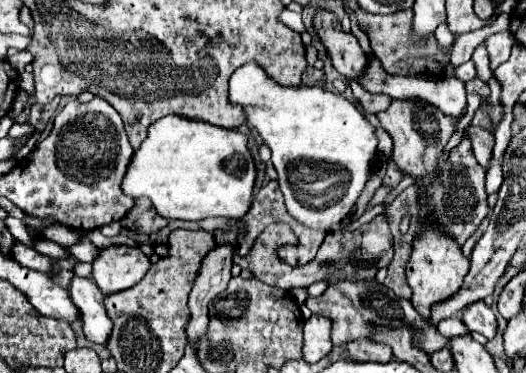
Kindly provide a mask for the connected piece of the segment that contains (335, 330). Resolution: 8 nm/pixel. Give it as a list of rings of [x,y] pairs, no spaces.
[[[341,280],[335,284],[329,284],[329,288],[319,298],[307,298],[307,308],[315,316],[325,316],[331,320],[331,342],[333,346],[341,346],[345,342],[351,342],[353,338],[371,336],[375,326],[383,328],[411,328],[415,334],[411,338],[411,344],[425,354],[439,352],[443,348],[449,348],[449,338],[441,336],[437,326],[425,322],[417,310],[413,310],[411,302],[405,298],[397,298],[393,290],[389,290],[385,284],[379,284],[377,280]]]

